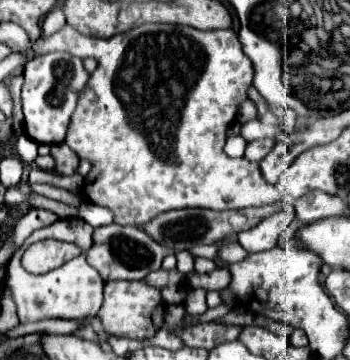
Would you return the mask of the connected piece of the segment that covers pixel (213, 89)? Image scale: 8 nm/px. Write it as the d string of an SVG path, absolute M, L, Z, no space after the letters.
M66 24L56 34L34 42L36 54L54 50L64 50L82 60L94 58L98 62L98 68L90 74L90 80L78 96L66 144L80 158L92 162L92 170L84 178L84 194L90 202L110 208L116 216L114 222L140 228L158 214L176 208L238 210L282 202L280 192L264 180L258 164L226 158L222 150L230 120L236 120L238 106L248 98L248 88L252 86L252 62L244 56L234 30L142 24L112 38L96 38L82 36L76 28Z

